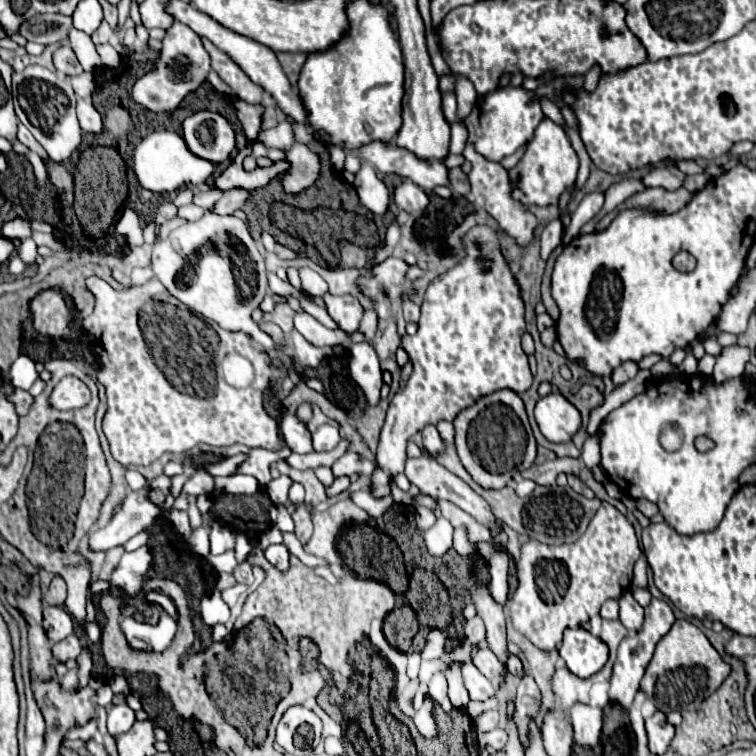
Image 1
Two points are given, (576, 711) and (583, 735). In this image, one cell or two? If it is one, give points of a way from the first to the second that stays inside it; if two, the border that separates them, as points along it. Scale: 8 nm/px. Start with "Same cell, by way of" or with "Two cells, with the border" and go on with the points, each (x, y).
Same cell, by way of (587, 724)

